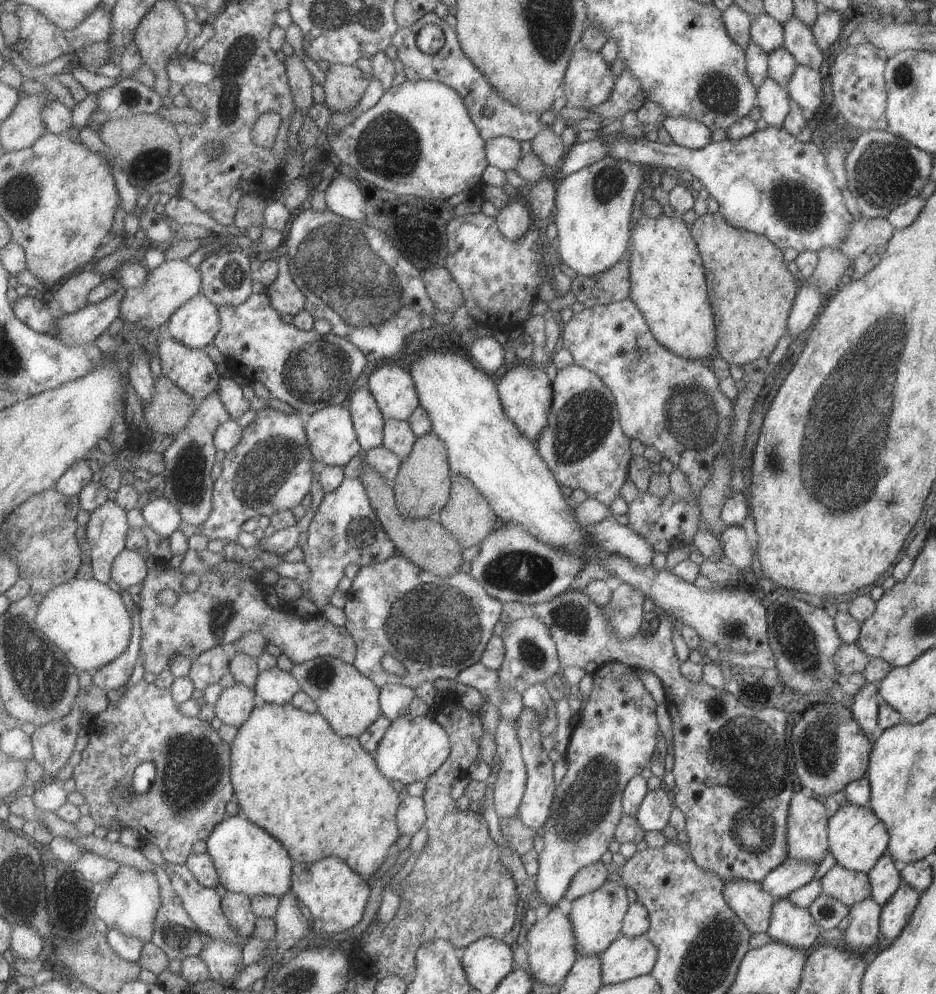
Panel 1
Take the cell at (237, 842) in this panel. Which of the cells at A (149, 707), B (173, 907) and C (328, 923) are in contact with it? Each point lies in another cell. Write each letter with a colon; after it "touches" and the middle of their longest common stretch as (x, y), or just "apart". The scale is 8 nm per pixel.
A: touches (214, 827)
B: apart
C: touches (292, 875)

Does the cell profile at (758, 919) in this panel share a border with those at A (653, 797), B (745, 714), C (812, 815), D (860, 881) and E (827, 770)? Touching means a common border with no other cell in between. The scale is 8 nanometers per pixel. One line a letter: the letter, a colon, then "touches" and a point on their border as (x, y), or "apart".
A: apart
B: touches (742, 878)
C: apart
D: apart
E: apart

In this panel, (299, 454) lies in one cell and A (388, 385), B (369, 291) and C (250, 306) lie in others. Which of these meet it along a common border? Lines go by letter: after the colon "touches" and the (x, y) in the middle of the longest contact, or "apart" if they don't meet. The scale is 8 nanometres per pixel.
A: apart
B: apart
C: touches (300, 412)

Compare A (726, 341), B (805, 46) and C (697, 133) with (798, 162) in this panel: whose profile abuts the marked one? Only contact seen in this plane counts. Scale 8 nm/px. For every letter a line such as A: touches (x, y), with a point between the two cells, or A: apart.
A: touches (749, 231)
B: apart
C: touches (689, 147)

